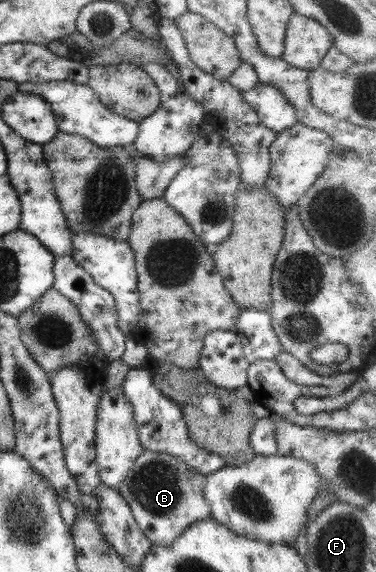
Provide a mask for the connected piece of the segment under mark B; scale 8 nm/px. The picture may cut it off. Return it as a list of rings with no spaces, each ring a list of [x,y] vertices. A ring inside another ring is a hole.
[[[144,451],[117,491],[127,501],[143,535],[155,545],[171,545],[191,524],[211,517],[203,486],[206,476],[168,453]]]

